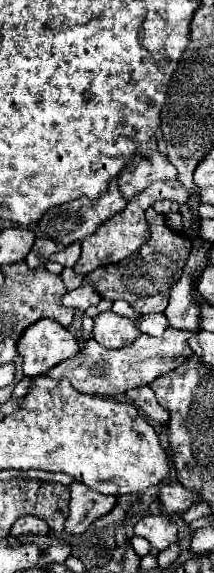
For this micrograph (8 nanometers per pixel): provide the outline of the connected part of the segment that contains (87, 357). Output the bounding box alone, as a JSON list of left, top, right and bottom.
[45,329,193,397]

